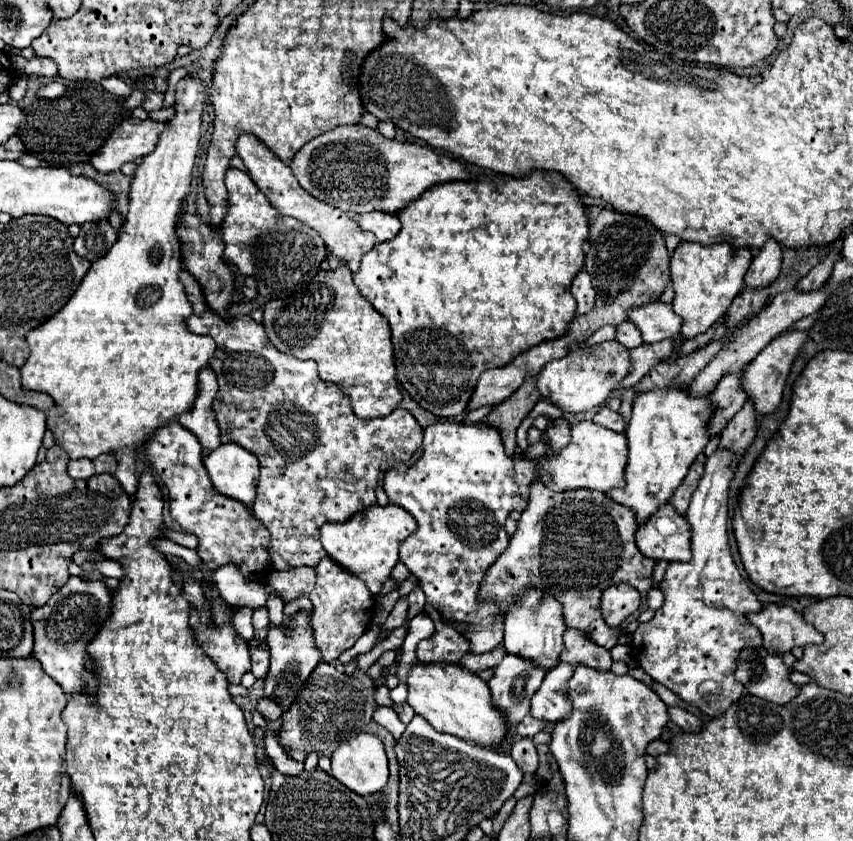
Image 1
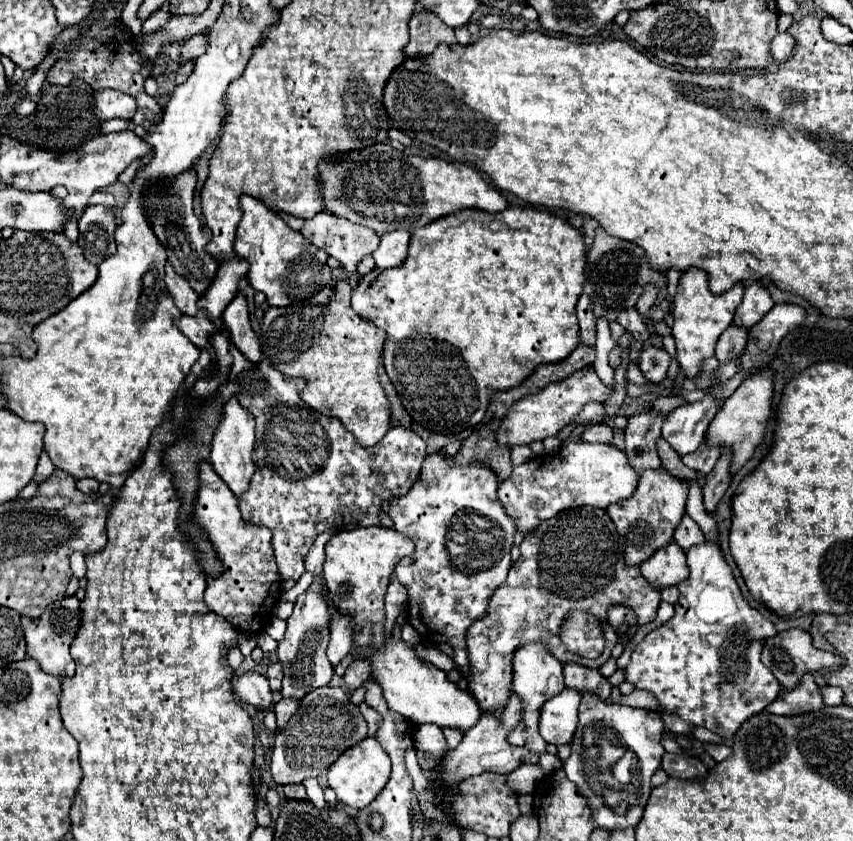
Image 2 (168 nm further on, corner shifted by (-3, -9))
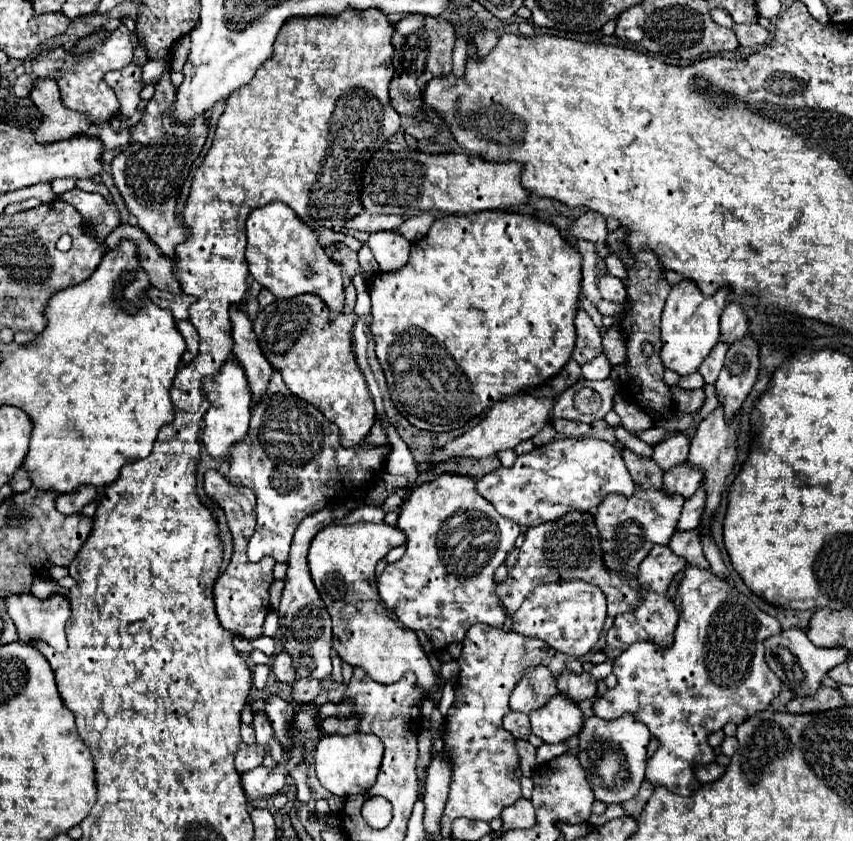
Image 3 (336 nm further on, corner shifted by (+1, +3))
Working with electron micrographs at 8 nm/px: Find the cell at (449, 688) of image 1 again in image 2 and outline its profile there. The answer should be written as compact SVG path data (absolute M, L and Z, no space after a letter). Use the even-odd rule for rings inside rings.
M357 527L353 531L343 531L343 533L335 535L325 545L323 581L327 587L327 597L339 609L339 613L343 613L355 621L355 647L357 649L351 649L349 655L353 659L367 659L371 663L371 679L377 681L379 687L383 689L383 697L389 703L389 709L401 713L405 719L409 719L413 723L435 723L441 729L453 727L453 729L467 731L481 717L479 705L473 699L473 695L469 691L461 691L455 683L447 681L447 675L441 669L437 669L429 661L419 659L415 653L415 647L411 647L403 639L395 639L393 635L385 633L385 603L383 601L385 601L389 577L391 577L395 565L405 555L411 555L413 549L415 549L415 545L407 535L403 535L395 529L387 529L387 527Z

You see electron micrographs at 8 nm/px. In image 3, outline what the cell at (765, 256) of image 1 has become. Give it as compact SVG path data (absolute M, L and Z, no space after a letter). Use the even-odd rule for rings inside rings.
M729 303L721 315L721 337L727 343L737 341L739 337L747 335L749 317L739 303Z

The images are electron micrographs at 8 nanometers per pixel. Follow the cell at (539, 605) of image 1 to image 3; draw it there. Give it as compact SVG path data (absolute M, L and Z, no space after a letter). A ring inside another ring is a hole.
M545 665L529 667L511 693L511 711L529 715L541 709L555 693L559 691L553 673Z

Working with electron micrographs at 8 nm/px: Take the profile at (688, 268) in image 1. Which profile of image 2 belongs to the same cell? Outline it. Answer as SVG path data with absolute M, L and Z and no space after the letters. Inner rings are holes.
M689 269L681 275L677 293L673 297L673 339L677 347L677 363L687 379L695 377L699 371L703 371L703 361L713 357L715 353L715 343L719 335L733 323L733 315L737 305L741 303L743 297L743 285L735 285L723 295L713 295L707 287L707 277L699 269Z

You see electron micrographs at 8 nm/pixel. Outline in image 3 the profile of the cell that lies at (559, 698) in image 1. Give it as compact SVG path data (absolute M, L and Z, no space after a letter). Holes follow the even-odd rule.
M557 693L543 709L529 715L529 719L533 733L545 743L561 743L579 733L583 713L565 693Z

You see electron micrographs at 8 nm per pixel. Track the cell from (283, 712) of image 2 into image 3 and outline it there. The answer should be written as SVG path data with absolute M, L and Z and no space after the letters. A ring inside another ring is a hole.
M297 679L291 687L293 687L291 695L295 703L311 703L319 695L321 683L317 679Z

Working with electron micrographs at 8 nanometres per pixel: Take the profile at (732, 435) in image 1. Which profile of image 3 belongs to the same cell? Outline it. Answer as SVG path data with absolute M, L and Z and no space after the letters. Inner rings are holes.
M701 481L699 489L695 491L695 495L685 501L677 529L681 529L681 531L697 529L699 523L701 523L701 517L705 513L705 501L707 501L707 493L705 493L705 483Z

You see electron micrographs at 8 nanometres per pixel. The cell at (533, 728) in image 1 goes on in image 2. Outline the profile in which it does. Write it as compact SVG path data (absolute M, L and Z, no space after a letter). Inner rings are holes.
M517 723L517 727L507 735L507 741L515 747L523 747L525 745L525 739L527 739L527 731L525 731L525 725L523 723Z

